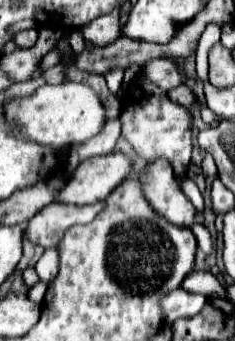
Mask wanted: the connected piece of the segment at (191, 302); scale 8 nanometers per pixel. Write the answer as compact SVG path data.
M180 288L176 292L170 292L170 296L162 300L162 312L166 312L166 324L172 324L178 318L196 316L206 306L206 300L208 298L202 294L190 294Z

